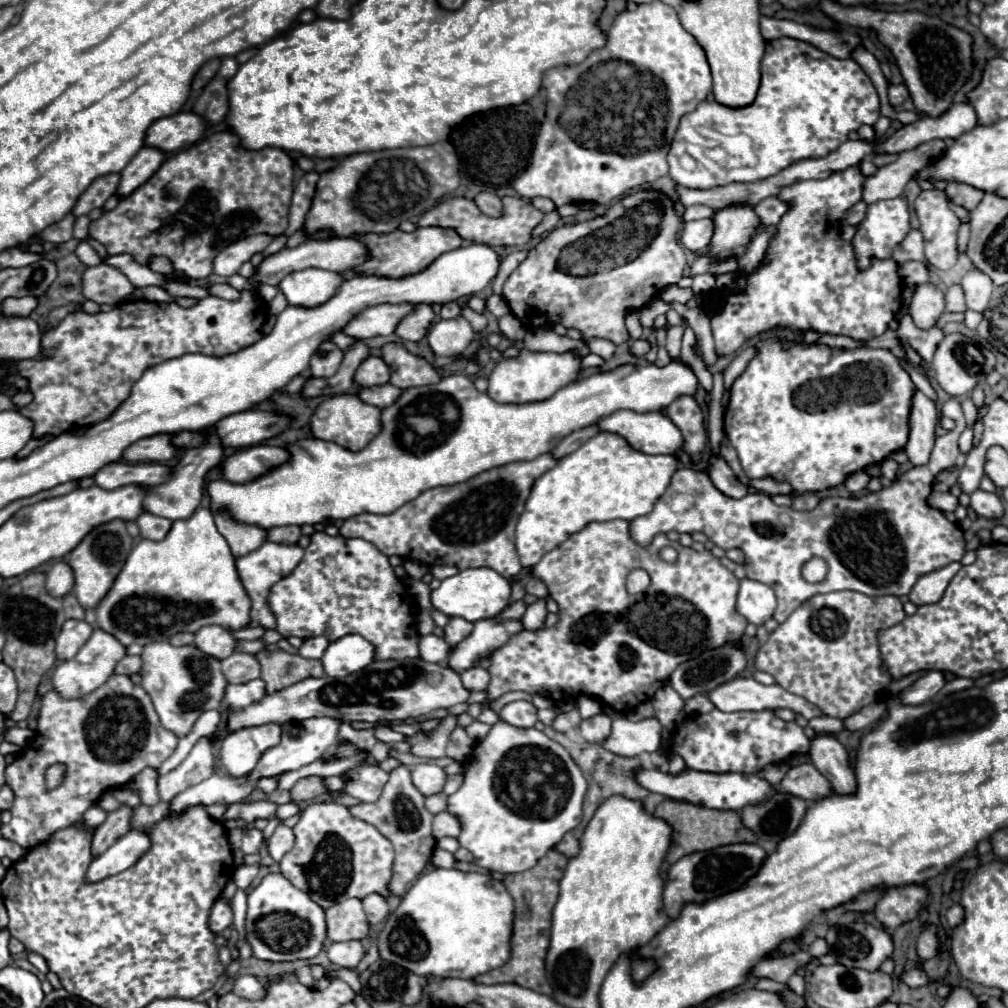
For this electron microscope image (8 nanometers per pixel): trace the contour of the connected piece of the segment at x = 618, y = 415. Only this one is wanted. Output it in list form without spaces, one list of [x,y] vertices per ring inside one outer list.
[[[622,409],[598,419],[596,425],[604,433],[616,433],[624,437],[632,449],[648,455],[672,455],[684,443],[680,429],[658,411],[636,413]]]

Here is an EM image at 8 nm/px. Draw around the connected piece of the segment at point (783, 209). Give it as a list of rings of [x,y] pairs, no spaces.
[[[776,195],[766,197],[756,205],[756,213],[760,213],[760,219],[764,221],[764,225],[778,225],[780,219],[788,213],[788,209],[790,205]]]

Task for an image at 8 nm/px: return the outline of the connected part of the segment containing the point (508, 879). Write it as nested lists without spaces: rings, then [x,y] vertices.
[[[548,851],[536,867],[524,871],[524,873],[512,873],[504,877],[504,885],[510,891],[510,895],[514,897],[514,933],[512,933],[512,955],[508,959],[508,963],[504,963],[498,969],[492,969],[480,977],[476,977],[476,981],[492,985],[492,983],[516,983],[522,985],[526,989],[550,995],[552,987],[550,985],[542,985],[544,981],[544,957],[546,957],[546,949],[548,949],[548,941],[550,941],[550,921],[552,921],[552,907],[558,899],[558,883],[564,875],[564,869],[568,865],[568,857],[562,855],[560,851]]]

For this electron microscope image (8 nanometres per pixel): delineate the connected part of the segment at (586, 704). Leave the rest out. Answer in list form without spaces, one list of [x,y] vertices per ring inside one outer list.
[[[580,695],[578,697],[578,711],[580,715],[586,719],[586,717],[592,717],[592,715],[598,715],[598,713],[606,713],[608,707],[604,703],[600,703],[598,699],[594,697],[588,697],[588,695]]]

